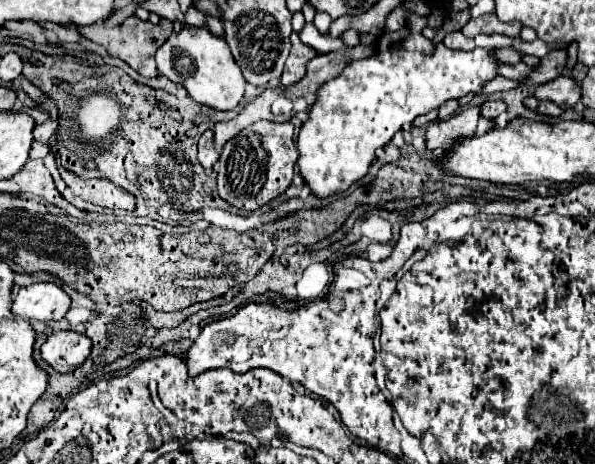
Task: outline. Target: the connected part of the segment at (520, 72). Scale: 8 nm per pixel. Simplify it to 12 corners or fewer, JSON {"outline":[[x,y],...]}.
{"outline":[[525,63],[501,65],[497,73],[507,79],[521,79],[533,67]]}

